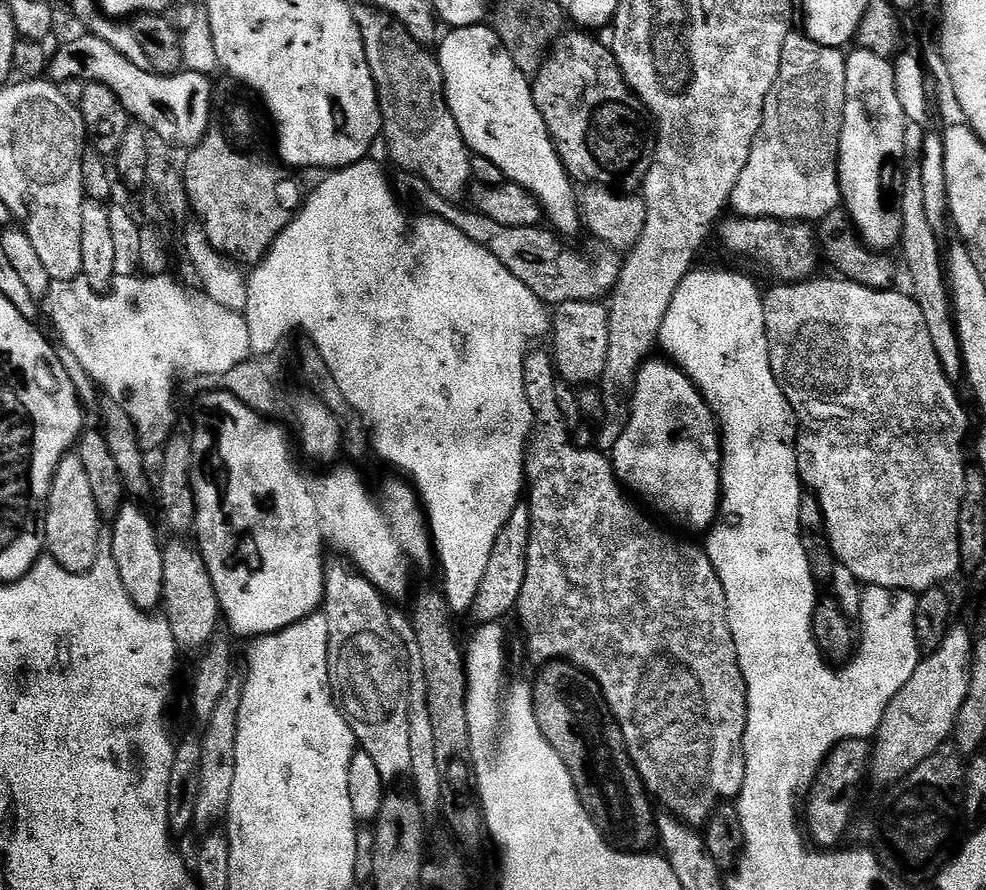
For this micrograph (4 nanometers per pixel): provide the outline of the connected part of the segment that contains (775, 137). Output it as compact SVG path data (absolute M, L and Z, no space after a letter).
M793 30L782 46L782 66L774 86L764 103L762 126L750 150L746 170L738 174L730 208L735 215L746 218L774 218L819 222L834 209L841 207L838 154L842 134L842 114L846 102L845 53L839 48L827 48L806 34Z

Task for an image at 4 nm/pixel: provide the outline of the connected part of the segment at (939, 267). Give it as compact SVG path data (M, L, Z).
M912 170L904 180L898 215L902 222L898 252L904 255L904 264L912 279L911 295L918 302L918 310L922 310L922 315L926 317L926 326L930 329L934 350L938 350L938 362L942 362L942 370L949 380L959 381L964 375L964 359L956 333L956 321L952 318L952 296L948 293L946 262L942 257L942 244L940 248L938 234L930 226L930 218L926 218L926 202L922 199L922 178L919 171Z

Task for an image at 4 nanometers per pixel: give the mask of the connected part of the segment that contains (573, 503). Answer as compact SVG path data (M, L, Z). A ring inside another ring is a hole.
M548 350L529 351L524 359L524 385L526 398L532 403L534 427L526 449L526 503L532 525L526 556L526 582L522 582L522 594L518 598L514 612L515 615L520 615L520 624L524 627L525 638L528 639L528 652L534 659L540 660L539 662L567 660L583 672L589 672L598 682L608 708L614 714L618 726L622 726L628 753L638 770L640 780L659 807L690 825L703 826L708 823L718 804L735 801L743 793L746 778L744 735L748 721L748 687L740 669L734 638L730 634L726 591L700 544L687 544L684 540L675 540L674 537L667 536L646 513L640 512L639 506L631 500L633 497L616 476L611 459L605 453L603 456L600 452L579 448L572 441L572 436L568 433L568 420L556 401L556 382L558 383L558 375L553 353Z

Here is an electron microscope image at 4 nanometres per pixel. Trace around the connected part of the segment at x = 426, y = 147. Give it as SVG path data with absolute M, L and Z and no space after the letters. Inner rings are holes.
M357 3L352 13L362 34L370 74L374 74L376 90L380 93L383 143L388 143L388 152L397 169L422 178L433 190L442 194L442 198L463 201L474 180L473 153L468 151L458 130L458 122L454 122L448 99L444 97L440 61L433 53L431 56L429 49L418 43L399 20L368 4Z

